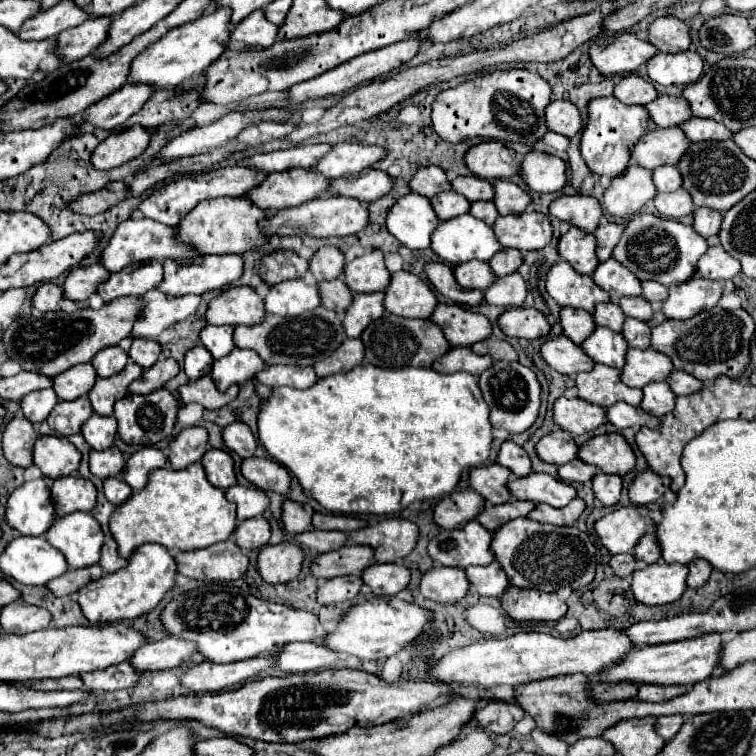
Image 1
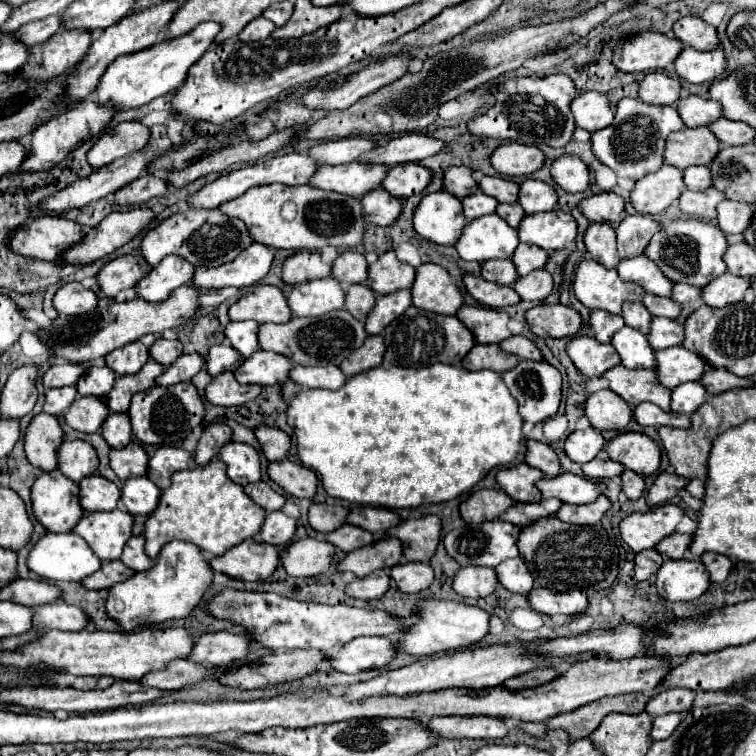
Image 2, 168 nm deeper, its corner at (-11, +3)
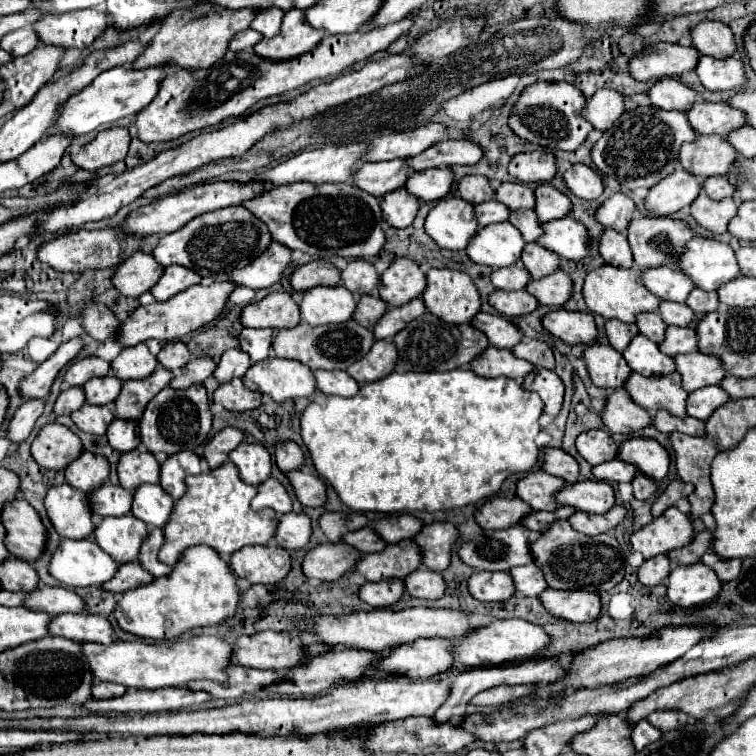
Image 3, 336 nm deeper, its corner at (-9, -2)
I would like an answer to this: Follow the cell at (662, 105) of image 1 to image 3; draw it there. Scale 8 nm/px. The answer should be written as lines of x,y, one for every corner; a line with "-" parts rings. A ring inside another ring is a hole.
697,101
687,113
691,127
699,135
721,135
727,137
731,131
745,127
745,113
737,111
729,103
707,103

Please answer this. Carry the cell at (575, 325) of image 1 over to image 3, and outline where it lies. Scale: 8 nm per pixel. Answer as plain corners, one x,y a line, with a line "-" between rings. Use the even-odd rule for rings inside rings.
609,319
607,325
605,325
605,331
607,331
609,343
611,343
617,351
625,349
625,347
629,345
629,341
631,341
635,335
639,335
637,325
621,323
621,321
617,321
617,319

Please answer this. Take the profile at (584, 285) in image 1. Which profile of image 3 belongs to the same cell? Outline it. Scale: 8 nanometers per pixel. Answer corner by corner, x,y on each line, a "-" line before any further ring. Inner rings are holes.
601,265
593,269
583,285
583,297
587,307
593,313
603,315
605,319
619,319
623,323
635,323
637,313
645,311
657,311
661,299
653,295
645,285
641,285
641,269
631,267
631,269
617,269
613,265

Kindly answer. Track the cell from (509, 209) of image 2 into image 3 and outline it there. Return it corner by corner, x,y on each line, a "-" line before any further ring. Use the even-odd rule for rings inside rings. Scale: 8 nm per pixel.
521,209
521,211
511,211
511,217
509,217
509,223
515,225
523,239
527,243
535,243
541,235
543,235
543,229
541,229
541,221
537,219
537,213
535,211
529,211
529,209

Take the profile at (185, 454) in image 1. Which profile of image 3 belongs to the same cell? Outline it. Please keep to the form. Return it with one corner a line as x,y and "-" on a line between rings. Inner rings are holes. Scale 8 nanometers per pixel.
225,427
217,435
213,435
205,445
205,459
211,469
217,469
229,459
229,453
245,439
245,433
235,427

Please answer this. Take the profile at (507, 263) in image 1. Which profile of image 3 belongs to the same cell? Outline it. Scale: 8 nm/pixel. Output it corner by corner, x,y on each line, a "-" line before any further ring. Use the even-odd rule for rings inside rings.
527,243
521,257
525,269
531,273
531,279
541,279
555,273
561,267
561,257
539,243

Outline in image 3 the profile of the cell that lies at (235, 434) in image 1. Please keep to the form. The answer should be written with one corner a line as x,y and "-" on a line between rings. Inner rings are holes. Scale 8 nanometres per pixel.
285,441
285,443
277,443
275,447
275,461
279,465
279,469
283,473
287,471
295,471
303,465
305,457
303,457
303,449
293,443
293,441

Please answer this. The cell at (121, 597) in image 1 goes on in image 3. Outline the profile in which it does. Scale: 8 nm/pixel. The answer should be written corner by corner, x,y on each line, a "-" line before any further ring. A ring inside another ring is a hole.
197,545
181,555
181,561
173,567
171,575
157,577
145,587
127,591
117,603
115,617
123,631
137,637
177,639
189,629
217,625
235,617
239,597
241,589
237,585
237,575
229,569
229,563
221,559
215,549

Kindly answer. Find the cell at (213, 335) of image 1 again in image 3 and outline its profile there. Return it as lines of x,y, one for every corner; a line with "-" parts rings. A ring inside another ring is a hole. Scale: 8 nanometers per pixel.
243,329
239,339
241,339
241,349
249,353
251,361
263,361
271,353
271,341
273,341
273,329

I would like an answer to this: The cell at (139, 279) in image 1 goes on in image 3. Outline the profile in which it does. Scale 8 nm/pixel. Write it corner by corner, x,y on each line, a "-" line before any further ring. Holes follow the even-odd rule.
171,265
165,269
163,277
159,279
159,283
151,289
151,293
155,295
157,301
167,301
173,295
177,295
179,291
201,283
201,277
197,273
193,273
191,269
183,269
181,265

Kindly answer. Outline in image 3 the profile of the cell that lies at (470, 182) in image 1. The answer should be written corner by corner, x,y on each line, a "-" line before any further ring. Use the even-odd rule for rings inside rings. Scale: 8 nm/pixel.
501,183
495,193
497,201
505,203
509,209
535,209
533,189
525,183

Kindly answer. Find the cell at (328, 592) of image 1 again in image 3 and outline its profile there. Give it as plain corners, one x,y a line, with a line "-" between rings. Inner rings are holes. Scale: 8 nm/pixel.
383,579
379,583
365,583
359,597
371,607
393,607
405,595
403,579

